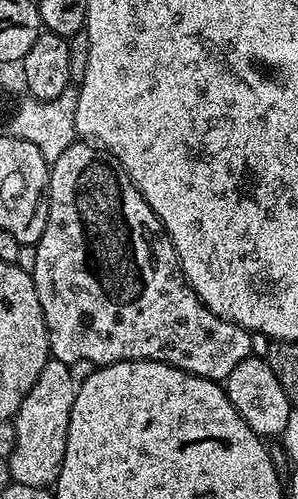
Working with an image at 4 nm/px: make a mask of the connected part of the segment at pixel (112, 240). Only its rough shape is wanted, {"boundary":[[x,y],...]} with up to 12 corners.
{"boundary":[[83,139],[29,272],[51,357],[226,382],[213,315],[131,176]]}

